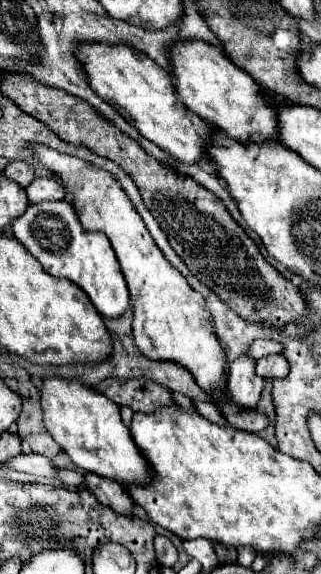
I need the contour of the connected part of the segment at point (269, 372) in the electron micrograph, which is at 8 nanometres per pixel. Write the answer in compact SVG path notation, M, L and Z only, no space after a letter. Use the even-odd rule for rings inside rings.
M267 355L257 359L257 373L265 379L281 379L289 375L289 363L285 355Z

